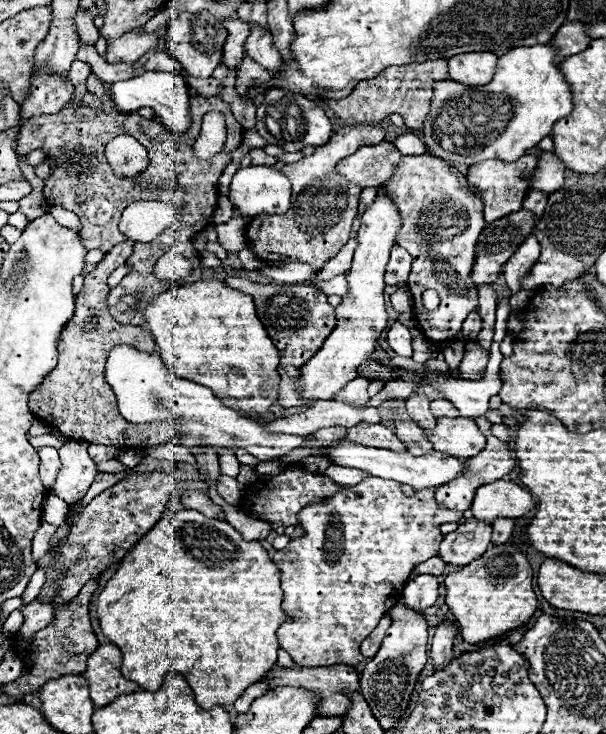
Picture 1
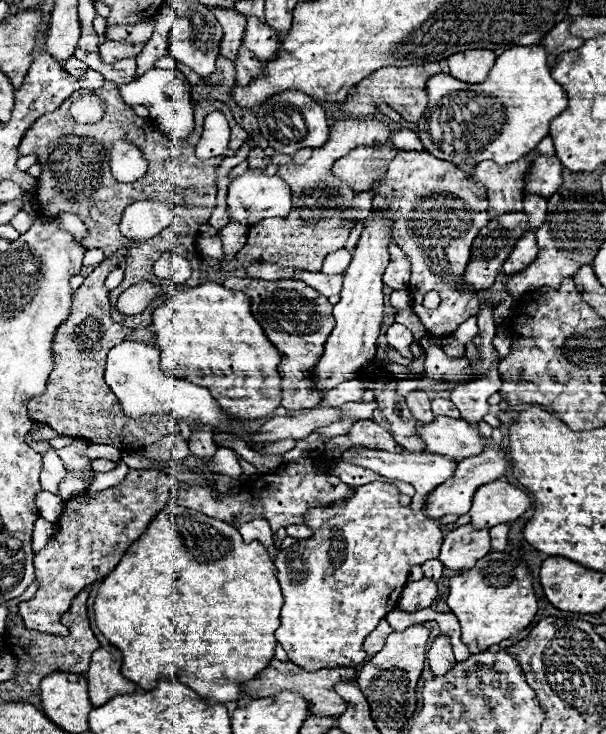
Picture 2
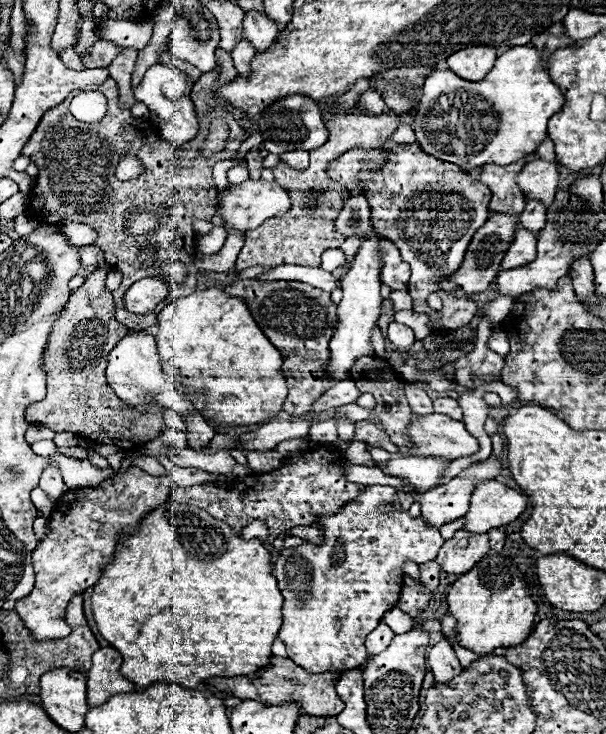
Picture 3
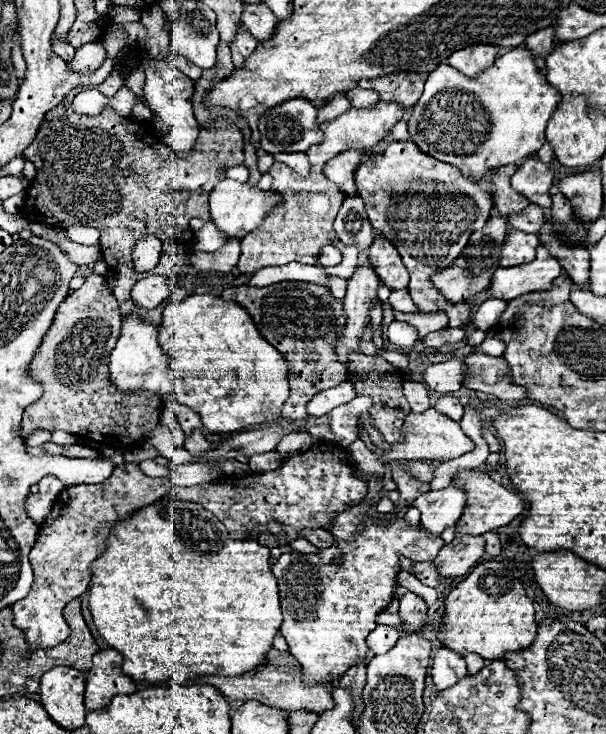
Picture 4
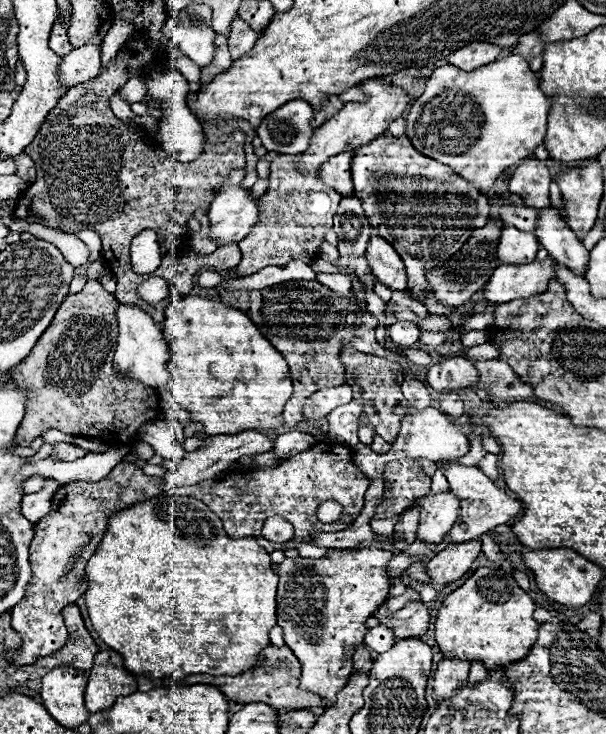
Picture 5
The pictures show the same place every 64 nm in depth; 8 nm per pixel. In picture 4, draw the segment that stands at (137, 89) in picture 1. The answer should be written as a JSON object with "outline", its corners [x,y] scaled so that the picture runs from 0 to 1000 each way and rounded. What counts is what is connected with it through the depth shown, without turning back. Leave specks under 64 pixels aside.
{"outline":[[[251,82],[251,90],[241,93],[234,136],[241,136],[241,144],[254,150],[257,158],[267,163],[267,168],[251,168],[257,188],[264,193],[274,193],[287,207],[294,207],[297,215],[307,215],[317,207],[317,199],[330,180],[327,166],[317,153],[317,142],[314,142],[317,123],[320,123],[320,112],[277,84]]]}

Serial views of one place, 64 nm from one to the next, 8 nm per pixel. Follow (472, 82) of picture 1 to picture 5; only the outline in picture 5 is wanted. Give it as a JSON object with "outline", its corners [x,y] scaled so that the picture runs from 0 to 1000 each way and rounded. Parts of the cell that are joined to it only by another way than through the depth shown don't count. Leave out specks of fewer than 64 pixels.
{"outline":[[[776,60],[772,65],[759,65],[759,71],[746,71],[746,76],[739,76],[739,87],[766,98],[779,98],[785,93],[818,84],[822,74],[825,65],[818,65],[815,60]]]}

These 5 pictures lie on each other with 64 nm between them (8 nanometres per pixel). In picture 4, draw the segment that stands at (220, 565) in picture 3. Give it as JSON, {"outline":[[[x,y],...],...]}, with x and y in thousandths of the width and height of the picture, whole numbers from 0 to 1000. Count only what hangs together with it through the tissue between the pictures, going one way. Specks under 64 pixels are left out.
{"outline":[[[277,676],[271,681],[261,681],[257,687],[248,687],[244,692],[234,692],[218,703],[218,708],[205,708],[185,719],[185,730],[178,736],[178,747],[158,768],[152,768],[152,796],[145,809],[145,826],[155,842],[155,850],[165,861],[165,866],[175,872],[175,877],[188,886],[195,886],[205,894],[201,916],[218,924],[221,929],[264,929],[264,926],[284,926],[287,932],[314,932],[317,924],[327,921],[396,921],[409,913],[419,913],[422,907],[436,905],[442,886],[449,883],[452,864],[459,861],[465,850],[465,834],[462,834],[462,812],[459,812],[459,796],[446,777],[446,749],[439,744],[429,744],[422,736],[383,736],[373,717],[350,703],[333,687],[317,687],[304,681],[281,681]]]}

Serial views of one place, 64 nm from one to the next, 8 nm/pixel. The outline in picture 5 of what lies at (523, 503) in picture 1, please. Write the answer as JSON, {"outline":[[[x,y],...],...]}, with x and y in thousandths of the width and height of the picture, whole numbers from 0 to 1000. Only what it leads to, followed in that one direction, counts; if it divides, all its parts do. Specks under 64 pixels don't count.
{"outline":[[[723,629],[723,638],[733,638],[733,646],[743,657],[743,668],[759,676],[759,700],[743,722],[743,741],[759,741],[759,736],[782,736],[792,728],[809,725],[818,717],[842,714],[848,703],[861,695],[861,684],[838,676],[828,665],[822,665],[792,638],[759,635],[752,629]]]}

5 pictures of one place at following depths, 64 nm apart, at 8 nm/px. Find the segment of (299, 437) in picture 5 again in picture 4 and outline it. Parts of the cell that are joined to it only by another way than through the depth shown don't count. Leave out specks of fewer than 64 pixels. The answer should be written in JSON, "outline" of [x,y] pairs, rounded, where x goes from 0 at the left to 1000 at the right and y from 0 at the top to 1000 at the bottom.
{"outline":[[[485,589],[475,594],[465,595],[462,605],[457,606],[455,613],[462,616],[464,621],[475,620],[480,616],[503,616],[518,606],[517,598],[508,589]]]}

